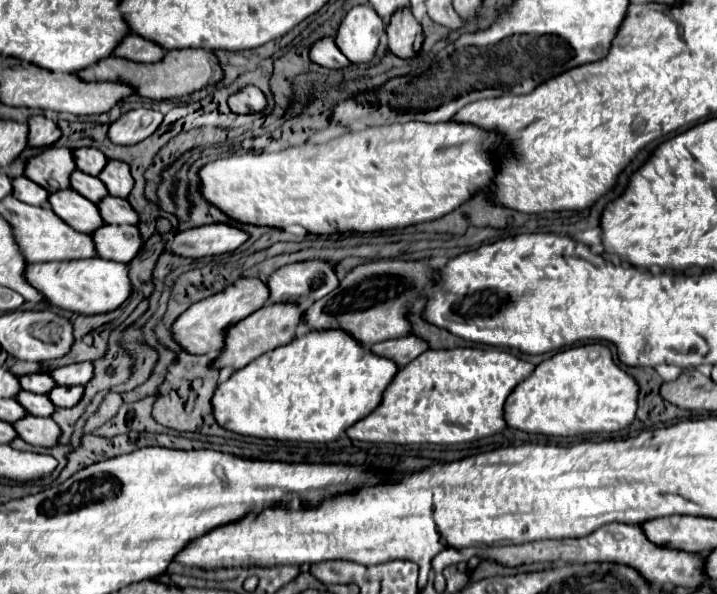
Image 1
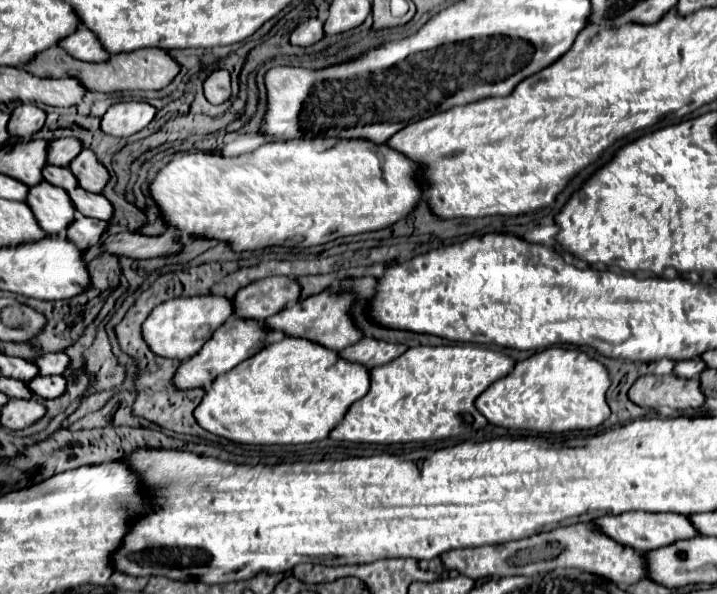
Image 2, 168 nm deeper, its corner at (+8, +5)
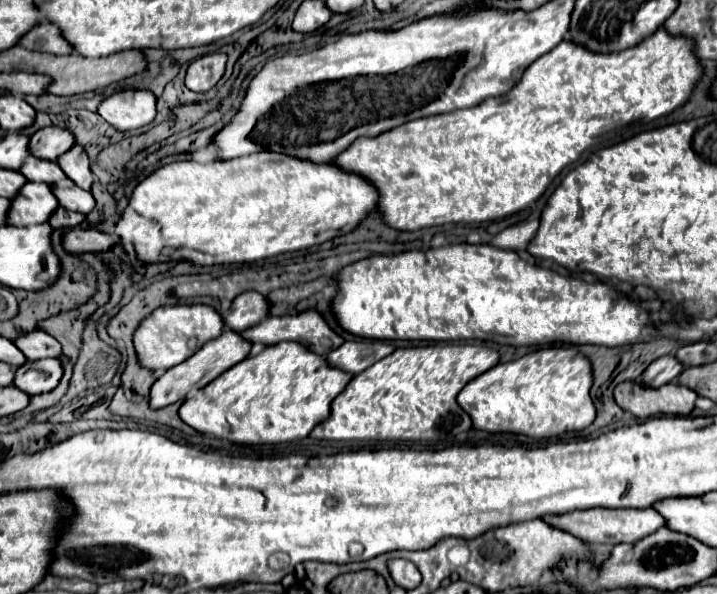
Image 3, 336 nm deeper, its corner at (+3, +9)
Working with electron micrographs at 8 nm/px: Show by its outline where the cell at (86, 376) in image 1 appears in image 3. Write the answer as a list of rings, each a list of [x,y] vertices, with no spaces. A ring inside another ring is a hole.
[[[33,331],[31,335],[23,335],[23,339],[15,339],[17,349],[29,359],[29,361],[41,361],[41,359],[59,359],[61,357],[61,345],[45,331]]]

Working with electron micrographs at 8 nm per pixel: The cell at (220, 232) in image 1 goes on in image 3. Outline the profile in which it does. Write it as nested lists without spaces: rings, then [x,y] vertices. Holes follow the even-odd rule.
[[[75,227],[71,231],[67,231],[63,235],[63,245],[67,251],[71,253],[99,253],[99,251],[109,251],[119,243],[119,237],[109,235],[109,233],[101,233],[97,229],[81,229]]]

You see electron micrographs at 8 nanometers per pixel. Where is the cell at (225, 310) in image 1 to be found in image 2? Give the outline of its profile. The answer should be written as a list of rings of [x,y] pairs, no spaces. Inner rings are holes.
[[[218,295],[178,297],[154,307],[154,311],[142,323],[142,337],[150,347],[150,351],[154,351],[154,355],[174,361],[186,361],[202,349],[202,345],[230,315],[232,315],[232,301],[226,297]]]

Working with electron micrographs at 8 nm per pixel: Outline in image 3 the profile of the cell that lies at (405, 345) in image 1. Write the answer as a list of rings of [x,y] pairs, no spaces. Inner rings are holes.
[[[371,339],[371,341],[347,341],[343,343],[339,349],[331,351],[327,361],[333,367],[339,367],[343,371],[349,371],[353,375],[365,371],[367,367],[371,367],[373,363],[377,363],[379,359],[391,355],[395,351],[395,347],[387,341],[379,341],[379,339]]]

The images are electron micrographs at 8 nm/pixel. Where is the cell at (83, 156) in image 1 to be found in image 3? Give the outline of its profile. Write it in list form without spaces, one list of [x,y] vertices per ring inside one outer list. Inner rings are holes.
[[[45,127],[39,129],[31,137],[31,155],[47,161],[55,161],[65,151],[69,151],[75,145],[75,137],[61,127]]]

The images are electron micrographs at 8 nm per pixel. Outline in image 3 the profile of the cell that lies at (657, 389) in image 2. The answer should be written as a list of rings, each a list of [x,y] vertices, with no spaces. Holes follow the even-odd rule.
[[[625,381],[615,387],[615,401],[629,413],[647,419],[653,415],[689,415],[695,407],[697,393],[677,381],[659,389],[647,387],[641,381]]]

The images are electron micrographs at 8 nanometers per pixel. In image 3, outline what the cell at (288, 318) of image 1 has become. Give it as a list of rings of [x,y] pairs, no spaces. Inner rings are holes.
[[[225,329],[217,339],[211,339],[207,345],[203,345],[193,357],[189,357],[185,363],[175,365],[171,369],[167,369],[153,385],[151,389],[151,407],[159,409],[159,407],[167,407],[171,403],[181,401],[185,395],[189,395],[191,391],[203,389],[205,385],[209,385],[213,379],[217,379],[219,373],[225,373],[227,369],[231,369],[233,365],[237,365],[239,361],[243,361],[249,351],[251,351],[251,343],[247,339],[243,339],[241,333]]]

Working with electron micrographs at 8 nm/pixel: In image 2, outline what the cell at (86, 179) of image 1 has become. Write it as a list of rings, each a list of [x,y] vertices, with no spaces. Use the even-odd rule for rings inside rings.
[[[46,165],[42,169],[42,177],[44,181],[56,185],[56,187],[62,187],[66,191],[78,187],[78,181],[74,175],[70,175],[70,169],[68,167],[56,167],[56,165]]]

